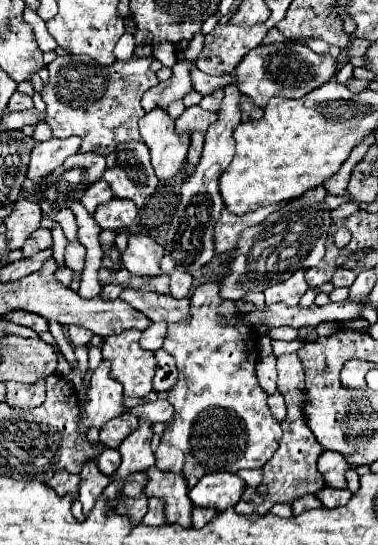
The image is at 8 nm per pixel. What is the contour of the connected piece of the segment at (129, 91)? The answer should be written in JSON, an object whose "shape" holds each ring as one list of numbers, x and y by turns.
{"shape":[[63,54,57,56,47,68,49,68,49,82,43,84,43,100,47,104,47,124,53,130,55,138,69,138,69,136,81,136,81,148,79,152,101,152,109,154,119,142,131,142,139,140,139,128,137,120,145,116,145,110,141,108,141,96,145,90,159,84,157,76,149,70,149,64,153,62,153,56,149,58,137,58,133,56,127,62,113,62,111,66,101,66,89,56,73,56]]}

